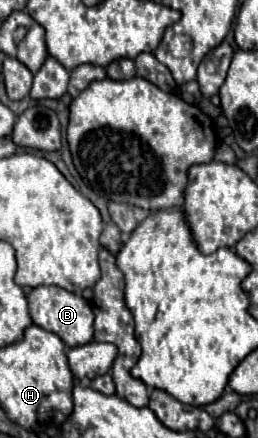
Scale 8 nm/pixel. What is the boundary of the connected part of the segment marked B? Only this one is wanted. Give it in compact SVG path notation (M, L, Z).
M38 286L28 294L28 306L30 306L32 322L48 332L54 332L58 338L62 338L66 346L74 348L74 346L88 344L92 340L94 312L82 296L72 294L60 286Z

